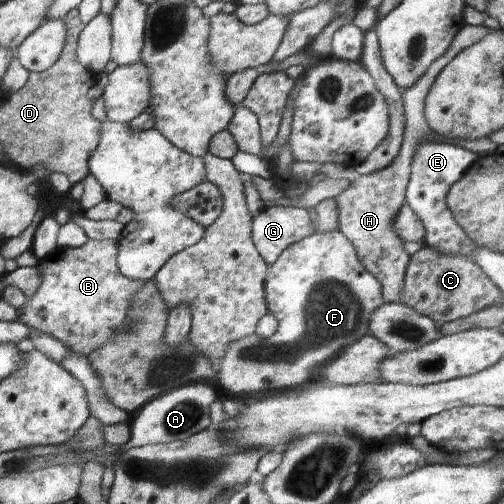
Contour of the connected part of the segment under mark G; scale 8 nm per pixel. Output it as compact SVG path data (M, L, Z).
M286 204L261 210L253 217L252 234L266 264L276 263L290 246L314 234L313 211Z

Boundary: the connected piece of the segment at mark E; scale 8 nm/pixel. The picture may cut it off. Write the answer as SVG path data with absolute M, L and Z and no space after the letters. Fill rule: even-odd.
M434 140L422 142L412 158L410 176L405 192L405 202L413 208L425 225L425 244L438 250L446 256L472 257L472 250L477 244L460 228L448 205L446 196L454 182L458 182L466 169L470 168L480 156L460 146L454 146L448 141Z

